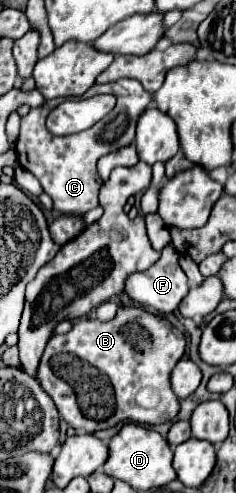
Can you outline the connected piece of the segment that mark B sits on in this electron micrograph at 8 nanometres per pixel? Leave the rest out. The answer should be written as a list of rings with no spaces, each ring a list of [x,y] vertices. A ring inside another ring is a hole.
[[[119,307],[111,321],[81,317],[69,333],[53,335],[41,357],[37,379],[73,429],[95,433],[123,421],[159,425],[175,419],[179,413],[179,399],[171,389],[169,377],[183,351],[183,333],[165,317],[141,307]],[[67,353],[79,357],[85,367],[79,369],[77,365],[77,369],[67,369],[71,367],[67,365]],[[89,365],[95,369],[87,369]]]

